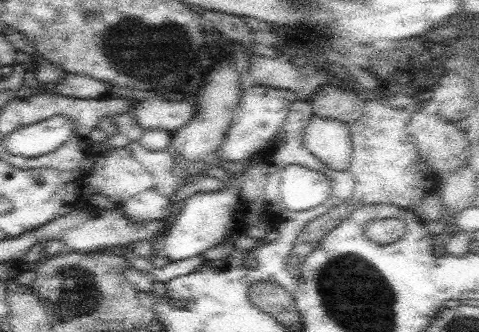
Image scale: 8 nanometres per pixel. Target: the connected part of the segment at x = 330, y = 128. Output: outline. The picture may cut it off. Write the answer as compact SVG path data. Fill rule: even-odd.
M314 113L303 128L305 147L329 169L345 171L352 158L352 143L347 124L319 117Z

